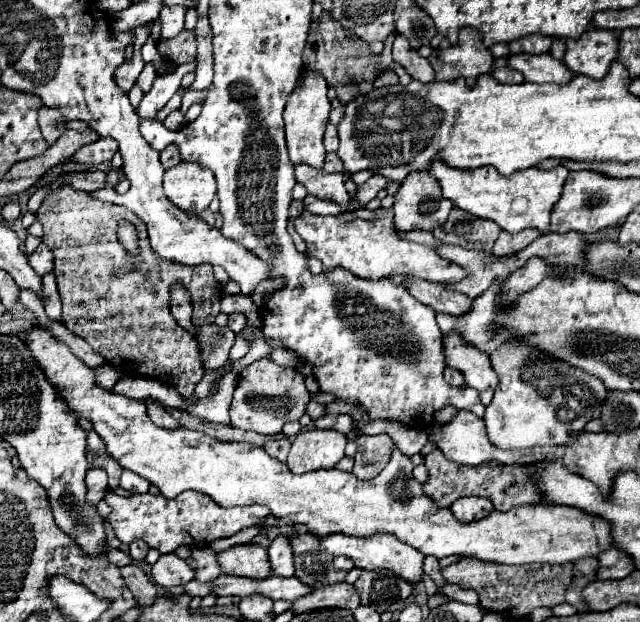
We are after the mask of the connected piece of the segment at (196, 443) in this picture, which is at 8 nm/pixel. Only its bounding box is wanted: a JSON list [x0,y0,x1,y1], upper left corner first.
[25,321,615,565]

